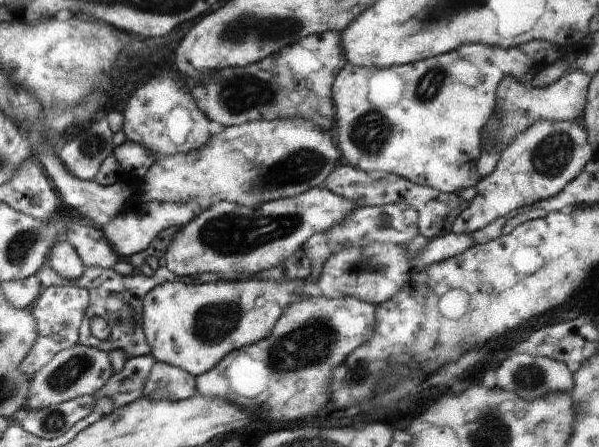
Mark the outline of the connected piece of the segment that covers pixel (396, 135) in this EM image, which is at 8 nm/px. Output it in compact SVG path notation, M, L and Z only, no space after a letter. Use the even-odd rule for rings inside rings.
M533 40L523 44L521 47L515 48L502 48L501 46L490 46L485 44L463 44L460 45L455 51L448 51L447 53L433 56L415 63L403 64L398 66L391 66L388 68L377 69L376 67L354 66L351 62L347 62L345 67L341 68L341 71L337 73L332 85L332 97L331 101L335 108L334 132L336 137L336 143L340 152L347 159L347 163L351 167L363 170L364 172L385 172L395 175L400 178L408 179L416 184L432 187L440 192L455 193L462 189L467 189L476 185L476 183L482 178L479 175L477 169L477 162L482 150L482 133L486 127L488 120L495 115L496 111L496 93L498 90L499 82L506 77L515 78L521 85L529 86L532 83L532 79L546 67L549 67L557 59L559 59L559 46L557 44L545 41L545 40ZM465 55L465 61L473 61L473 65L477 65L479 69L479 75L481 75L481 83L477 83L475 87L469 87L469 85L459 85L457 81L453 81L451 73L449 73L449 67L457 61L457 59L463 59Z

